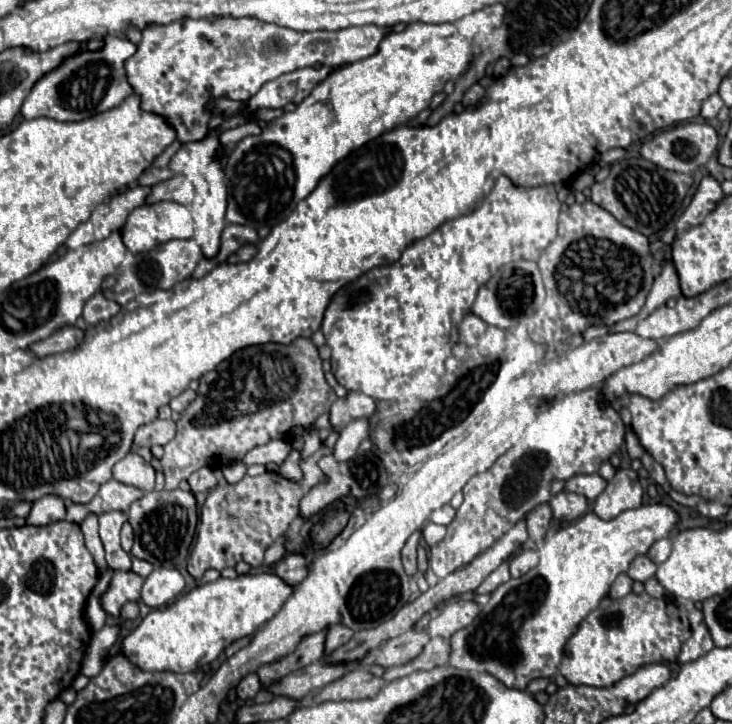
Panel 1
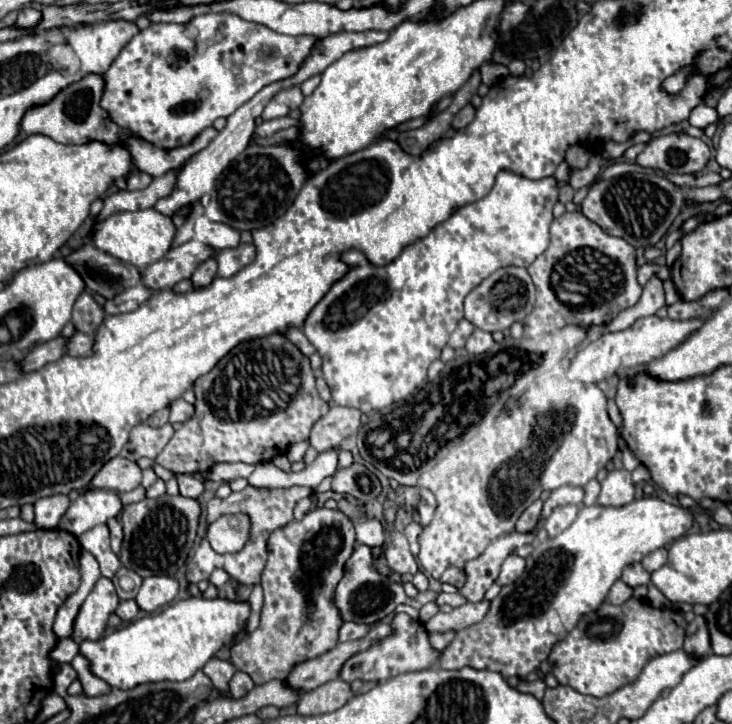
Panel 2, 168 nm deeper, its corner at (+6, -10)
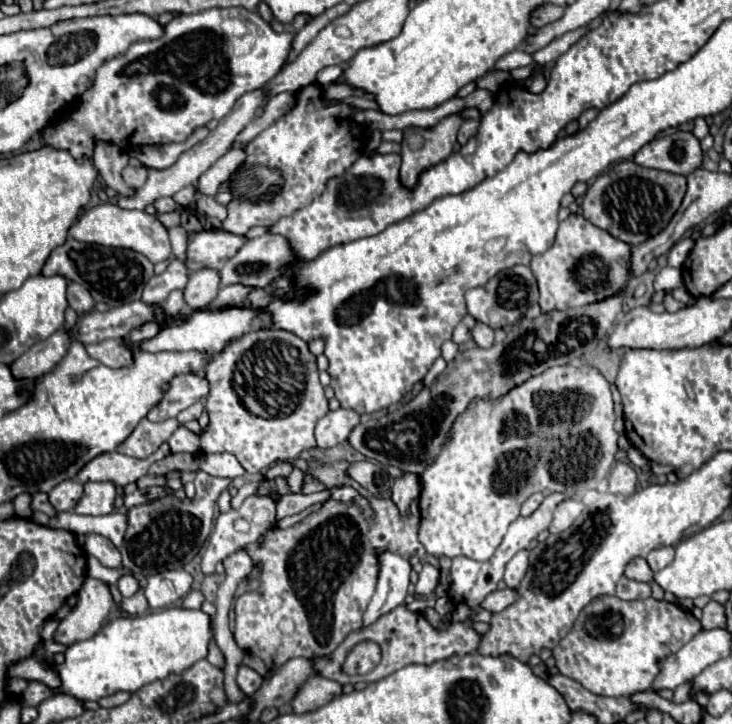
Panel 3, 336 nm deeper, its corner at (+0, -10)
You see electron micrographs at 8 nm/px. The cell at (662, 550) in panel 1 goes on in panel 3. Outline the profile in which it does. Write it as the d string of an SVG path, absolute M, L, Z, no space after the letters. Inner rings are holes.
M666 546L666 548L658 548L658 550L652 550L650 554L648 554L648 564L650 564L650 568L654 570L654 572L658 572L658 570L662 570L662 568L666 568L672 560L674 560L674 548L672 546Z

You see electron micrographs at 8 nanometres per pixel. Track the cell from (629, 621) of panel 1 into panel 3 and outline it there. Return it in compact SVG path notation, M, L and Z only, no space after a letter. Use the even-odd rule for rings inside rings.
M600 596L580 612L570 634L560 640L560 644L552 652L558 672L576 680L586 690L600 696L632 696L650 688L652 680L658 674L658 660L678 652L698 632L700 622L692 616L692 612L682 610L678 604L670 604L666 600L656 598L624 602L616 596Z

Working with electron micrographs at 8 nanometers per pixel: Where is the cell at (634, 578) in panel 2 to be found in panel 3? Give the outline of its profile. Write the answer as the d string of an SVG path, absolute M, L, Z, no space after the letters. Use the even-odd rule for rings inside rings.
M634 558L624 572L626 578L638 580L638 582L652 582L652 570L644 558Z

